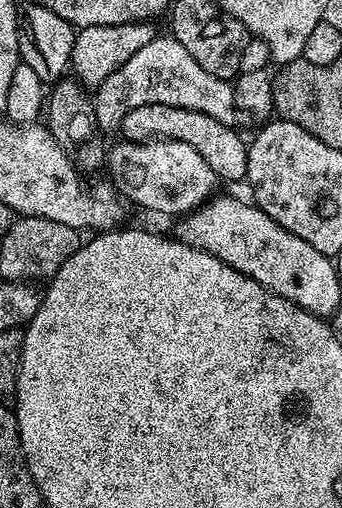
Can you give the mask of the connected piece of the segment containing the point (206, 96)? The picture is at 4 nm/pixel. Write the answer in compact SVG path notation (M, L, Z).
M156 36L149 44L145 44L144 48L135 52L121 68L105 76L100 86L94 87L95 119L100 131L118 131L122 127L123 118L133 112L133 108L161 104L205 112L205 116L213 116L226 126L235 126L237 107L233 87L228 79L206 72L177 39Z

